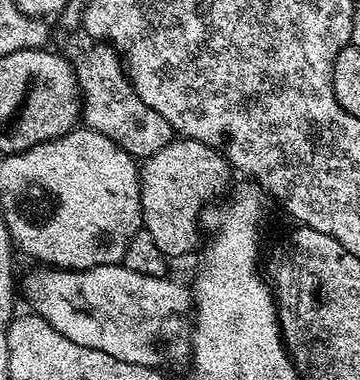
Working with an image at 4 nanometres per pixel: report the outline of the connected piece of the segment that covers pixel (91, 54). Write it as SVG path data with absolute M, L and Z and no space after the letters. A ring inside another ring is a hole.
M102 42L95 43L93 46L95 48L88 49L83 54L82 61L77 61L76 64L78 89L81 92L81 115L85 127L112 138L112 142L116 142L129 156L135 158L145 158L164 150L164 146L168 146L171 140L175 139L174 129L168 126L168 122L164 122L164 118L160 118L160 114L156 114L156 110L152 110L152 106L146 106L140 100L140 94L136 94L132 86L121 55L115 52L113 47Z

